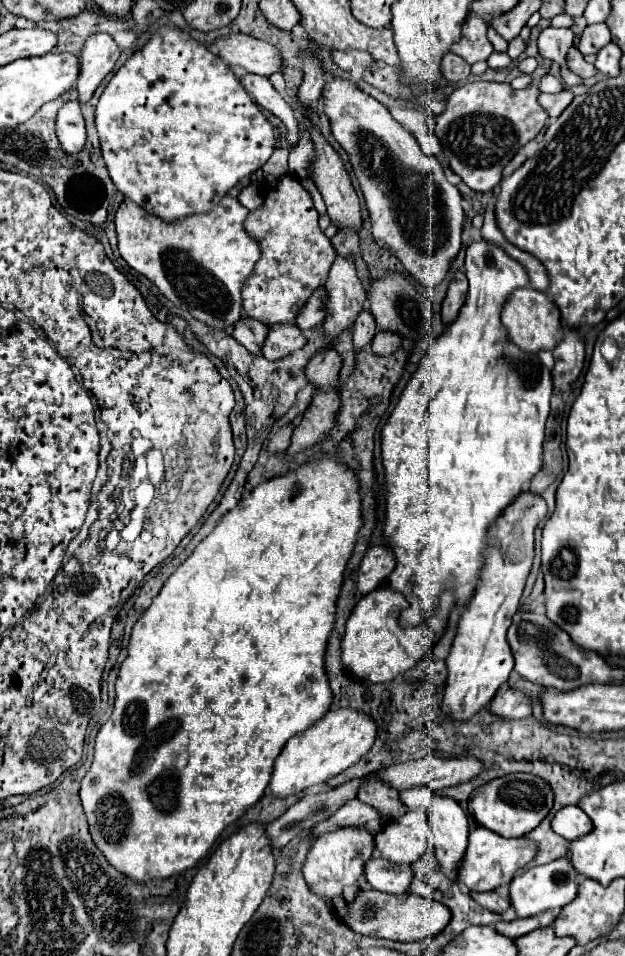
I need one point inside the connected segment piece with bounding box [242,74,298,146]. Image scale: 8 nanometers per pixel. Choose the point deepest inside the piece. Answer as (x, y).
(264, 94)

